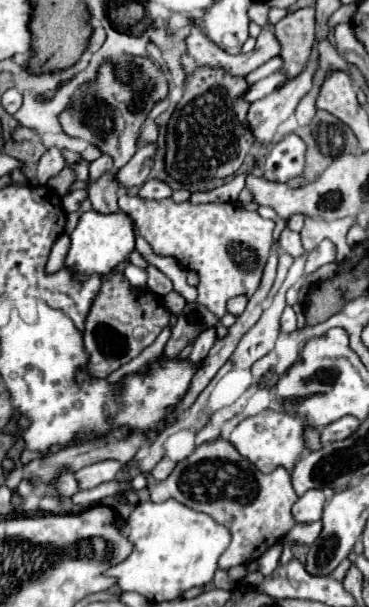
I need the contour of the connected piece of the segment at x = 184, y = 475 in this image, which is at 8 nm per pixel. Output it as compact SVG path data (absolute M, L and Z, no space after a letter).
M224 439L196 447L190 457L176 465L168 479L150 489L150 495L154 503L176 499L194 511L214 517L220 525L226 525L232 535L232 543L218 561L220 569L256 561L296 525L290 509L298 495L294 493L290 473L282 467L272 473L258 471L234 449L232 443Z

